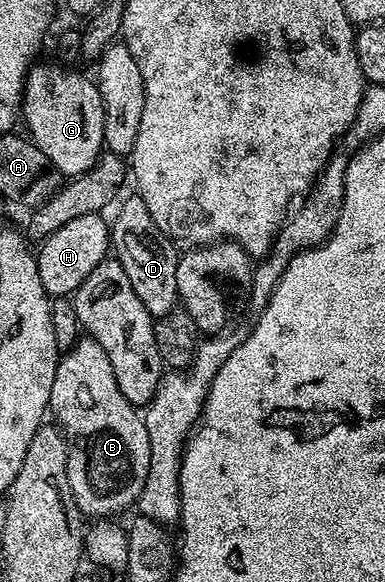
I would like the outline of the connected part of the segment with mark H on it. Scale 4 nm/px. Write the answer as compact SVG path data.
M97 213L80 215L80 219L64 223L60 231L52 231L52 235L48 235L48 239L37 246L40 283L44 283L44 291L51 298L70 297L111 252L110 225L104 218Z

